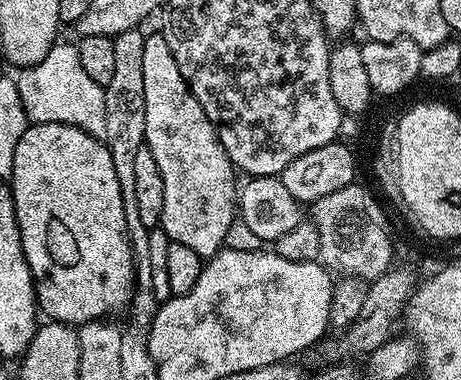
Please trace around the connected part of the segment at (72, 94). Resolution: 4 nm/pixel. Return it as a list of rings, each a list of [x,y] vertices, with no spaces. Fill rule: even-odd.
[[[55,43],[40,62],[30,68],[23,68],[17,73],[20,101],[30,124],[67,124],[76,126],[88,134],[102,138],[104,130],[104,98],[106,90],[103,85],[92,82],[84,66],[80,66],[80,54],[77,43]]]

